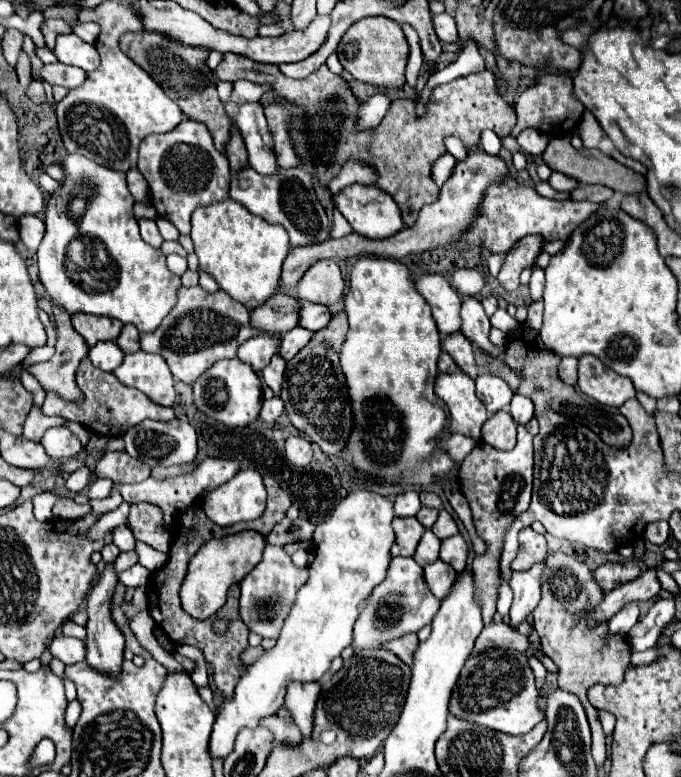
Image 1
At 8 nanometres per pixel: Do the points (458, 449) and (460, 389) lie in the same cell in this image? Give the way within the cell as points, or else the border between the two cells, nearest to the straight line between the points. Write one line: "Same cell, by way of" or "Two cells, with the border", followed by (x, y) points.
Two cells, with the border (452, 434), (459, 433), (462, 435), (467, 435), (476, 438), (477, 440), (481, 440)

